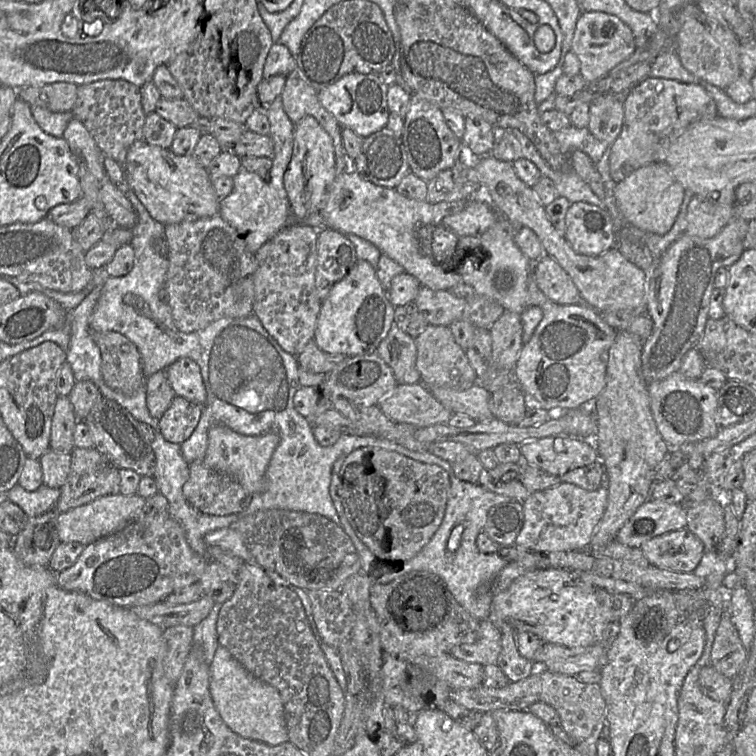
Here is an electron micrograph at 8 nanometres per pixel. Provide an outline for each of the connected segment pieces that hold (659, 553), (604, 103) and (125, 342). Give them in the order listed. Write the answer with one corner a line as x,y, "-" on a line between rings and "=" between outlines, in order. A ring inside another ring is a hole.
686,527
656,536
640,547
651,565
678,573
691,573
704,553
702,542
=
600,94
591,101
587,128
598,140
611,145
621,132
623,120
623,102
614,94
=
89,330
101,353
101,373
113,390
130,395
145,385
141,356
127,337
116,331

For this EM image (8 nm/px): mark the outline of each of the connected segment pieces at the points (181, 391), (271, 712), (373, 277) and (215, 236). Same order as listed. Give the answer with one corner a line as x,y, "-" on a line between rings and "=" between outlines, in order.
182,357
165,369
169,384
177,396
203,405
206,402
206,389
200,368
196,362
=
220,645
210,664
209,690
221,718
239,736
270,746
289,740
282,698
277,689
254,677
=
357,260
351,271
331,289
321,303
313,341
329,354
354,357
375,353
394,324
395,307
388,300
376,270
365,260
=
217,213
193,221
165,225
169,267
163,291
171,308
175,326
190,333
207,327
221,318
244,318
254,311
254,275
259,267
255,254
250,253
243,237

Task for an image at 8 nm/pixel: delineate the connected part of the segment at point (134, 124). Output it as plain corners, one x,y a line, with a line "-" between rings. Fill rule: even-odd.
105,79
77,86
72,113
89,131
103,155
114,159
123,168
129,147
143,139
146,115
141,103
141,88
122,79

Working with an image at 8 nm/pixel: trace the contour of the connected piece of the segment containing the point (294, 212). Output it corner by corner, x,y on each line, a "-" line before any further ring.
308,115
295,123
293,138
293,153
284,174
284,188
292,218
303,220
309,214
320,211
327,189
337,175
337,167
332,138
314,117

